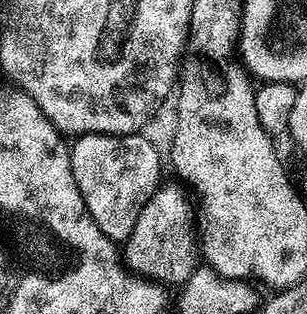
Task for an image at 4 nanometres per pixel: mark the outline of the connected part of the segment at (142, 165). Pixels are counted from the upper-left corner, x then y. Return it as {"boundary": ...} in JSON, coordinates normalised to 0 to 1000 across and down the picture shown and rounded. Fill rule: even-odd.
{"boundary":[[[459,424],[270,427],[228,481],[248,599],[261,599],[261,624],[274,624],[274,650],[326,739],[375,777],[407,774],[423,755],[456,675],[531,576],[531,494],[524,503],[511,471],[463,436]]]}

